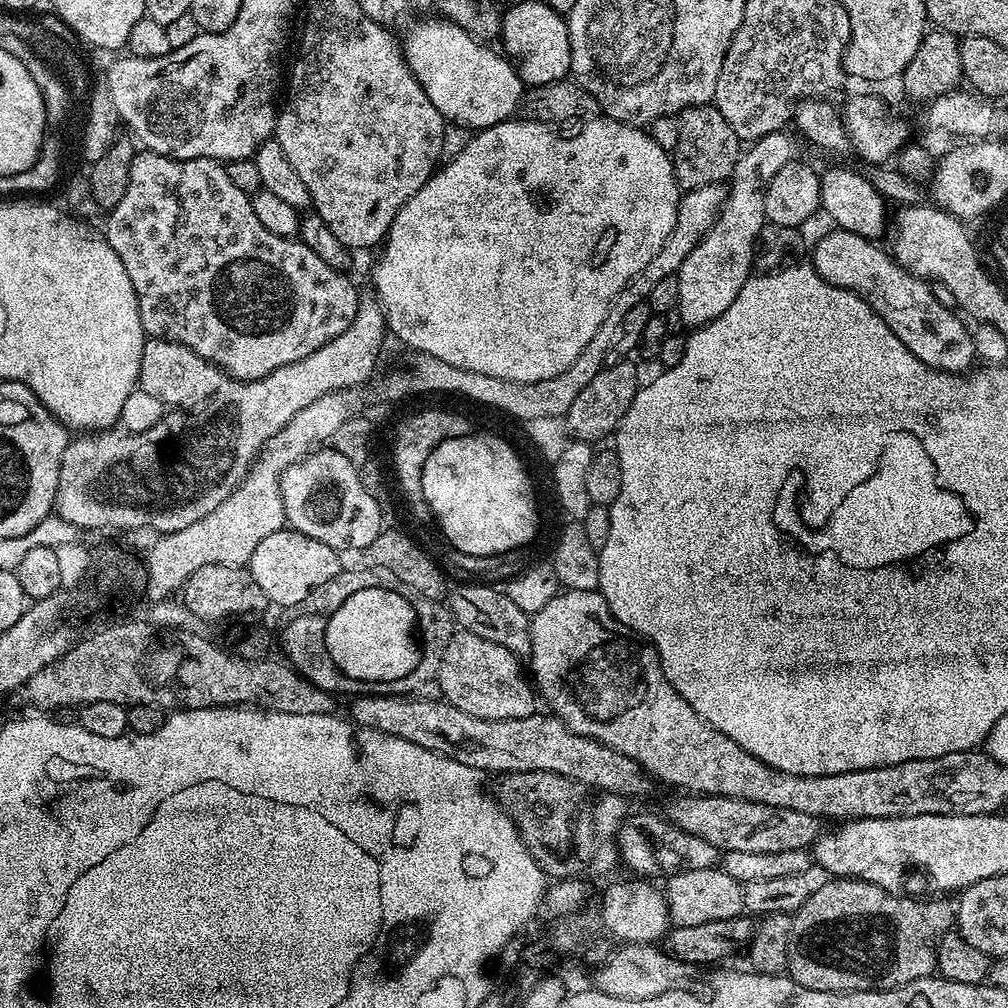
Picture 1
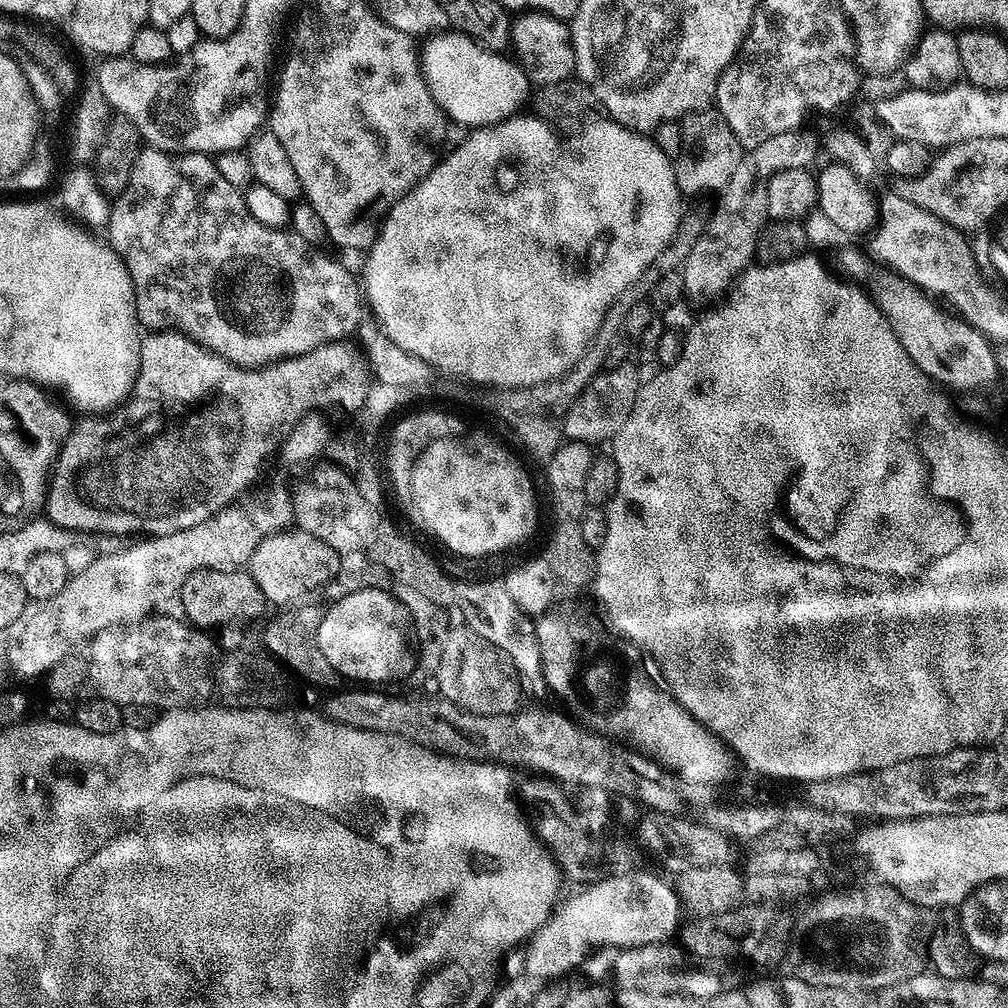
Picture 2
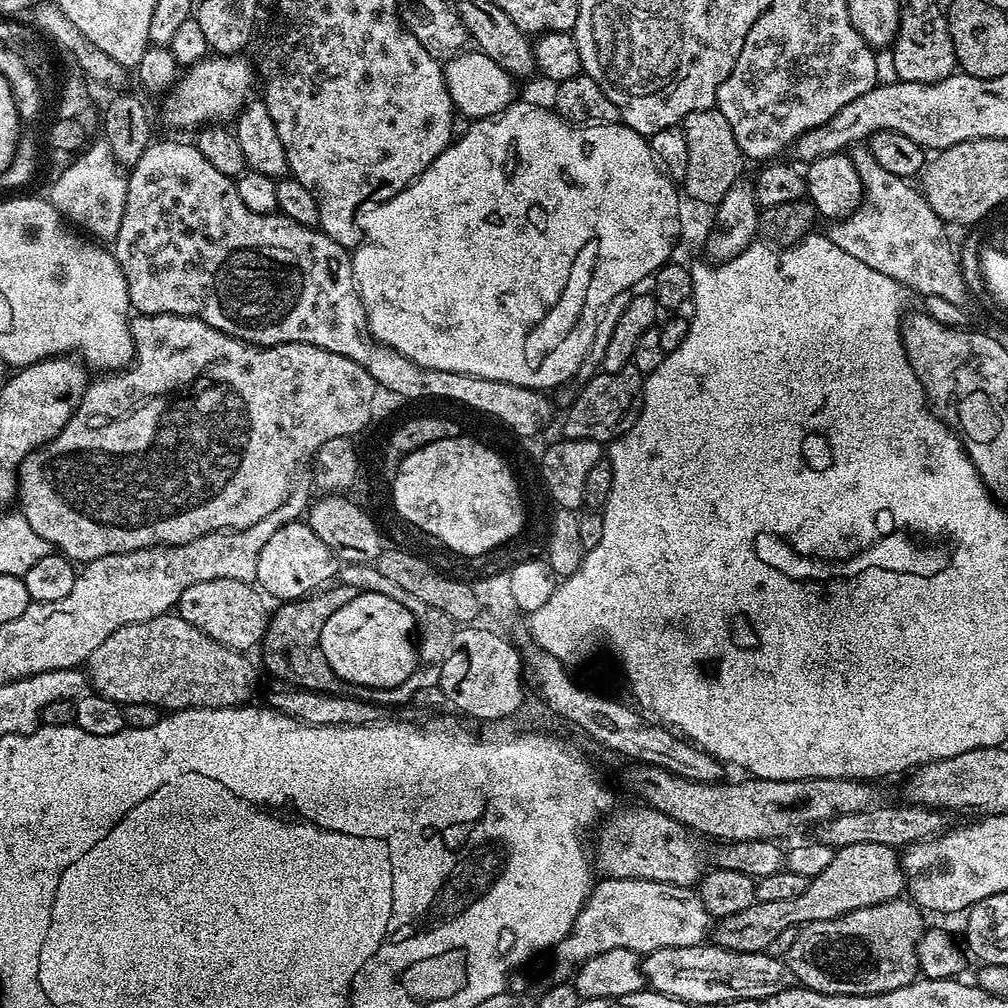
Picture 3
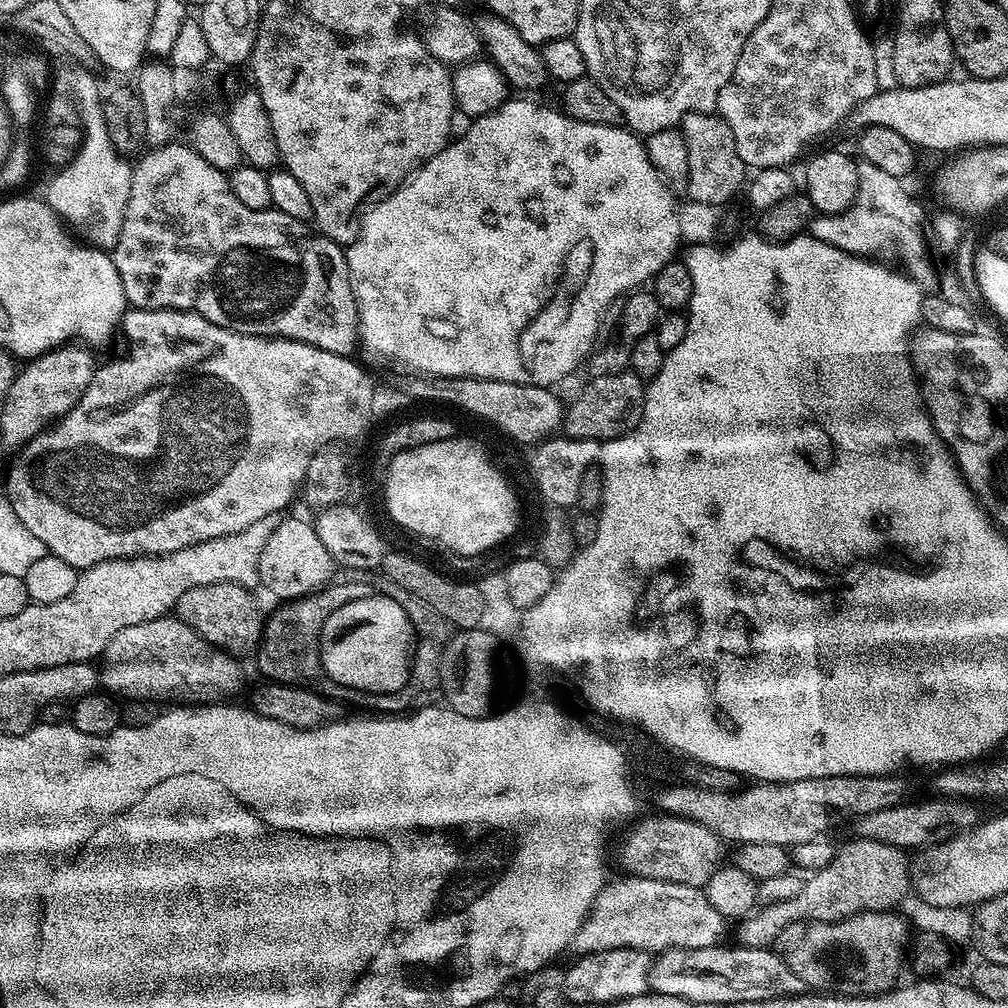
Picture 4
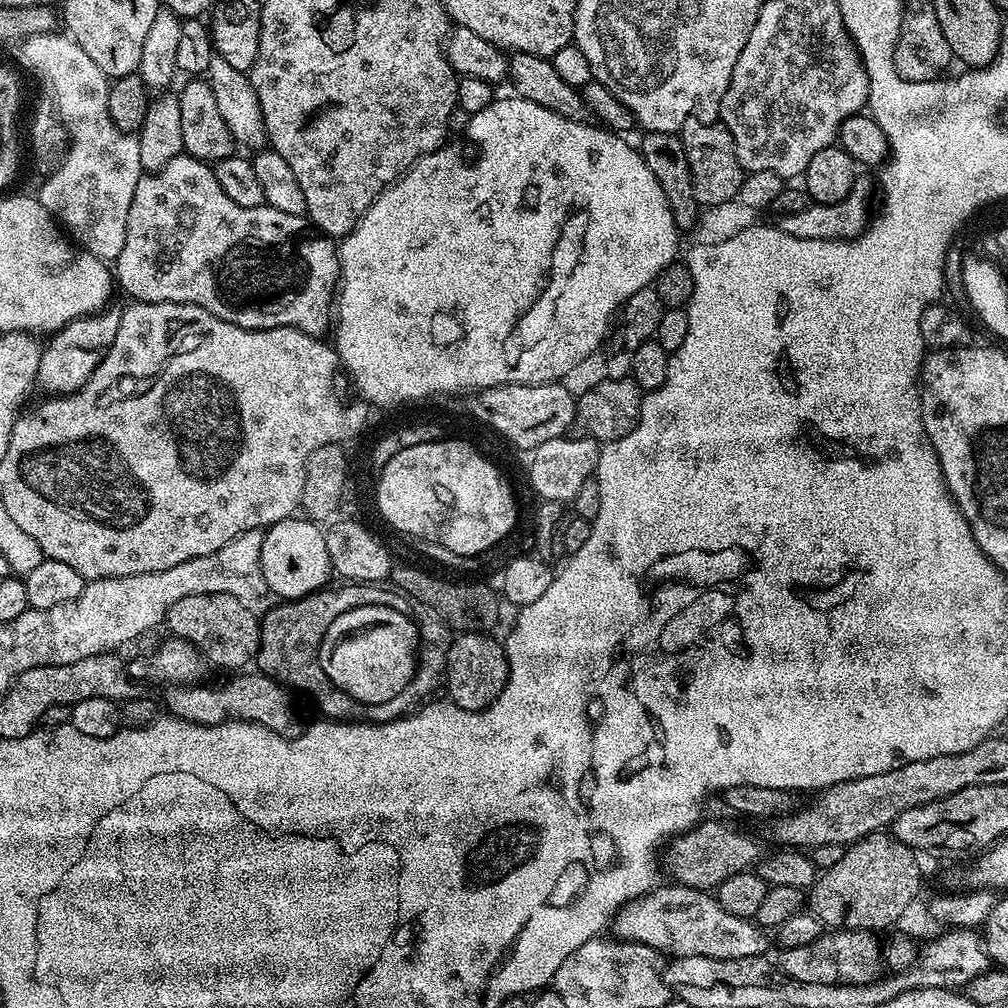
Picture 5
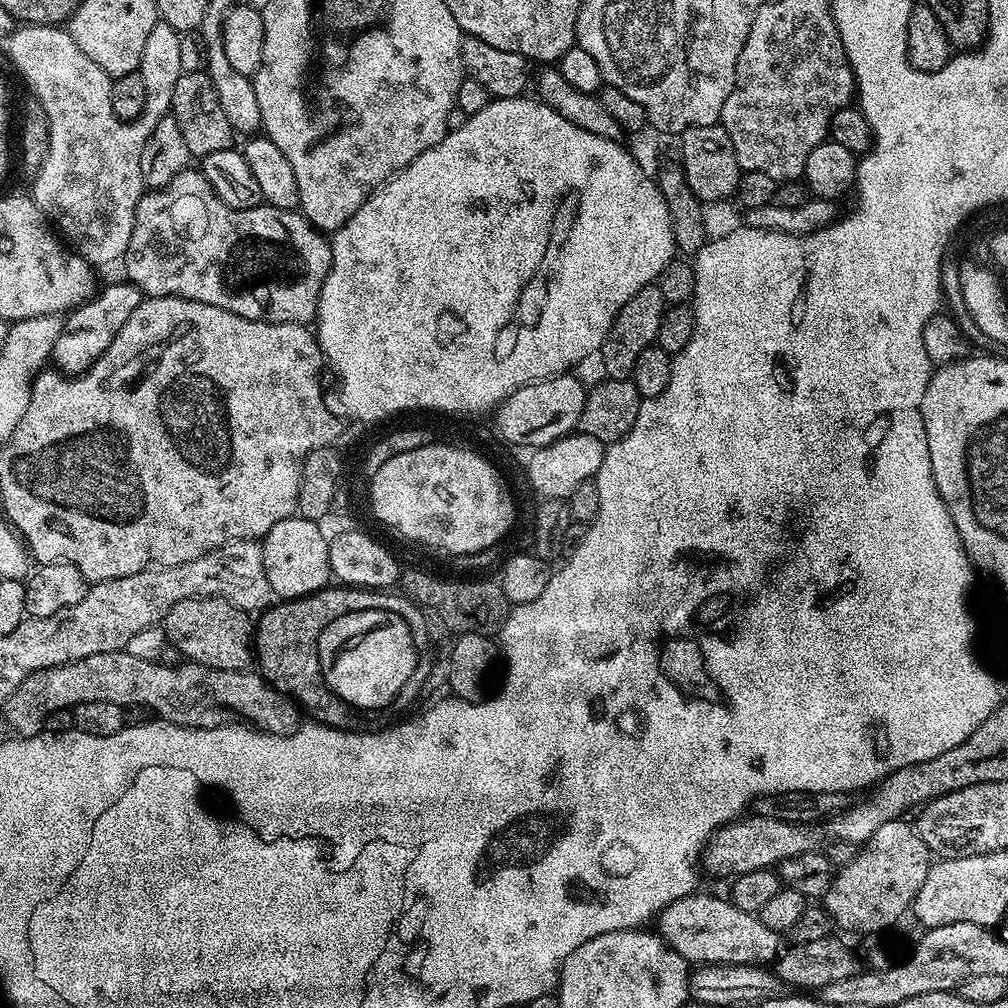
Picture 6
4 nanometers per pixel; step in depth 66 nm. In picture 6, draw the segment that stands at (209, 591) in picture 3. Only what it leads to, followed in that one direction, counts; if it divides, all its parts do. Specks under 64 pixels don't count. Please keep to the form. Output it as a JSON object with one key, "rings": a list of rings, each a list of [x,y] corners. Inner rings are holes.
{"rings":[[[195,596],[170,606],[162,621],[163,628],[165,638],[184,655],[181,657],[185,661],[235,672],[243,672],[253,663],[253,617],[220,596]]]}

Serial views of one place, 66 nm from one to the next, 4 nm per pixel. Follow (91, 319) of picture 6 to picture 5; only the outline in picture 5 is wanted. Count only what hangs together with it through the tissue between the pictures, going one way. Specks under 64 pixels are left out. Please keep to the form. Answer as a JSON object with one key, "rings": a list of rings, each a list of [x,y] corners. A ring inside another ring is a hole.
{"rings":[[[105,306],[91,316],[78,316],[65,324],[58,331],[51,333],[49,344],[43,345],[44,353],[38,362],[38,372],[35,383],[44,394],[67,394],[76,392],[87,380],[90,374],[102,362],[102,358],[110,350],[120,325],[119,307]]]}

